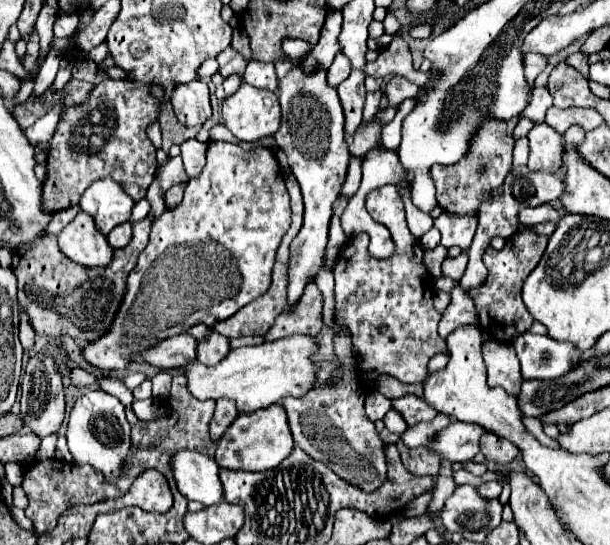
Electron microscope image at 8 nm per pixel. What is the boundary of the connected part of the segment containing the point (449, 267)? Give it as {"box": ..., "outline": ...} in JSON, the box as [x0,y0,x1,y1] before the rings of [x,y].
{"box":[441,251,468,281],"outline":[[[466,251],[460,253],[458,257],[446,257],[441,267],[442,275],[450,275],[454,281],[458,281],[466,269],[466,263],[468,263],[468,255]]]}

